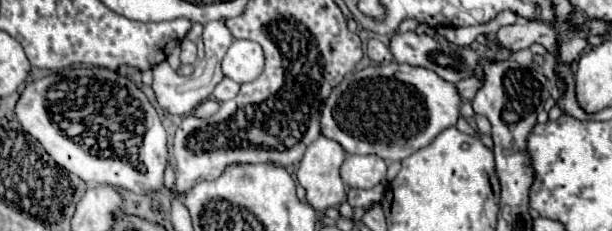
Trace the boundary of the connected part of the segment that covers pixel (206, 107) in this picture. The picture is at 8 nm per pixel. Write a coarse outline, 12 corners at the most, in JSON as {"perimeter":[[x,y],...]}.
{"perimeter":[[213,99],[203,101],[195,109],[195,117],[211,117],[219,103]]}

